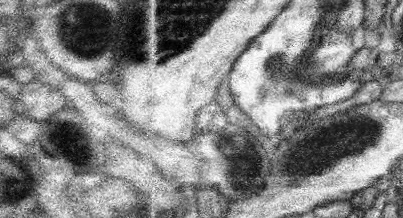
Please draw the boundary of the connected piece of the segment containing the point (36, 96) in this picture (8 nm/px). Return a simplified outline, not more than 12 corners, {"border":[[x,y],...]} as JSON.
{"border":[[33,80],[17,103],[31,119],[47,121],[65,107],[52,85]]}

